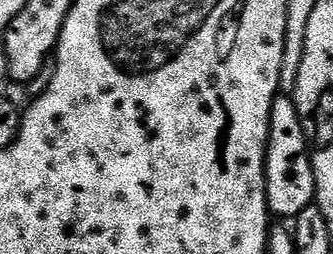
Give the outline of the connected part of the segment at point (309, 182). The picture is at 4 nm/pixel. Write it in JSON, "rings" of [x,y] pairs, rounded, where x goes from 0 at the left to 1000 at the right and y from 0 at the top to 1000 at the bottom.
{"rings":[[[835,378],[814,409],[808,567],[796,583],[796,752],[811,846],[835,843],[859,866],[889,858],[910,819],[943,807],[952,776],[934,579],[892,417],[868,378]]]}

